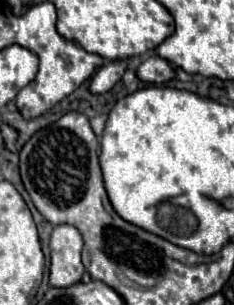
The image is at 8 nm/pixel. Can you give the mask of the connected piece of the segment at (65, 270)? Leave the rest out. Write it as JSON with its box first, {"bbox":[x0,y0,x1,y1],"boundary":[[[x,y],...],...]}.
{"bbox":[50,225,82,287],"boundary":[[[56,225],[50,235],[50,287],[68,287],[82,279],[82,237],[72,225]]]}

